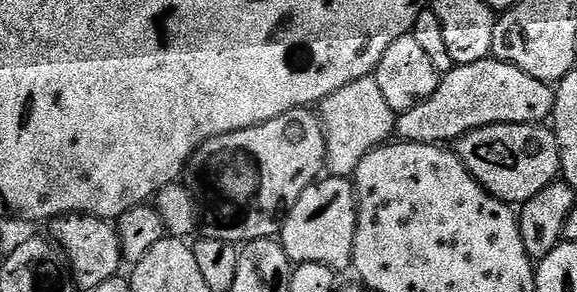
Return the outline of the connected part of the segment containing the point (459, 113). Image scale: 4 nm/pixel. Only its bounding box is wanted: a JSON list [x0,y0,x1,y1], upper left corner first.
[395,58,554,146]

